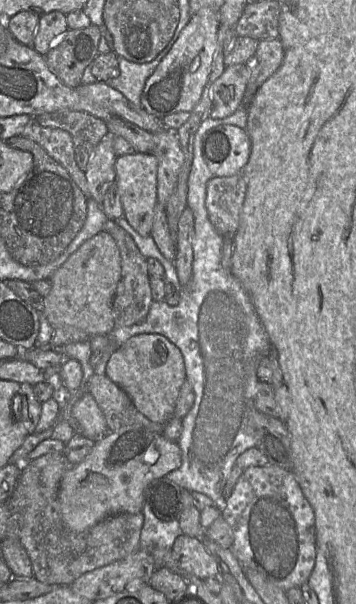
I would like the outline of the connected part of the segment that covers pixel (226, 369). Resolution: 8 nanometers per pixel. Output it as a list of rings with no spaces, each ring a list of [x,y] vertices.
[[[241,106],[235,113],[226,118],[206,118],[195,135],[193,160],[188,179],[188,207],[192,210],[195,220],[193,276],[190,282],[180,290],[180,303],[175,307],[167,307],[163,302],[154,302],[143,322],[127,327],[115,327],[109,334],[94,336],[89,340],[89,344],[93,346],[91,365],[94,370],[103,353],[110,351],[110,355],[112,355],[124,342],[137,334],[163,335],[180,349],[184,359],[186,380],[193,387],[195,402],[188,414],[182,419],[182,434],[177,441],[181,450],[182,464],[165,477],[189,492],[207,495],[214,501],[214,506],[221,511],[224,510],[226,504],[226,500],[223,498],[224,486],[233,466],[236,465],[237,458],[247,449],[256,446],[253,415],[258,412],[254,404],[259,389],[257,368],[263,357],[272,354],[272,344],[250,295],[231,269],[222,264],[223,236],[212,224],[206,207],[207,184],[215,176],[201,155],[201,140],[210,128],[223,124],[236,125],[246,130],[247,118],[248,107]]]

